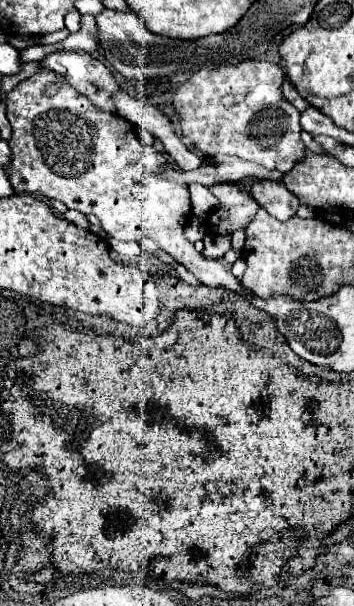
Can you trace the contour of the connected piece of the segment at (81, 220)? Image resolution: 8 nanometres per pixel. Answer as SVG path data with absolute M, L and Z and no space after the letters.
M67 210L64 214L63 214L64 218L66 218L68 221L73 222L74 224L76 224L77 226L79 226L80 228L89 230L90 228L90 223L87 221L86 219L86 215L84 215L83 213L80 213L76 210Z

